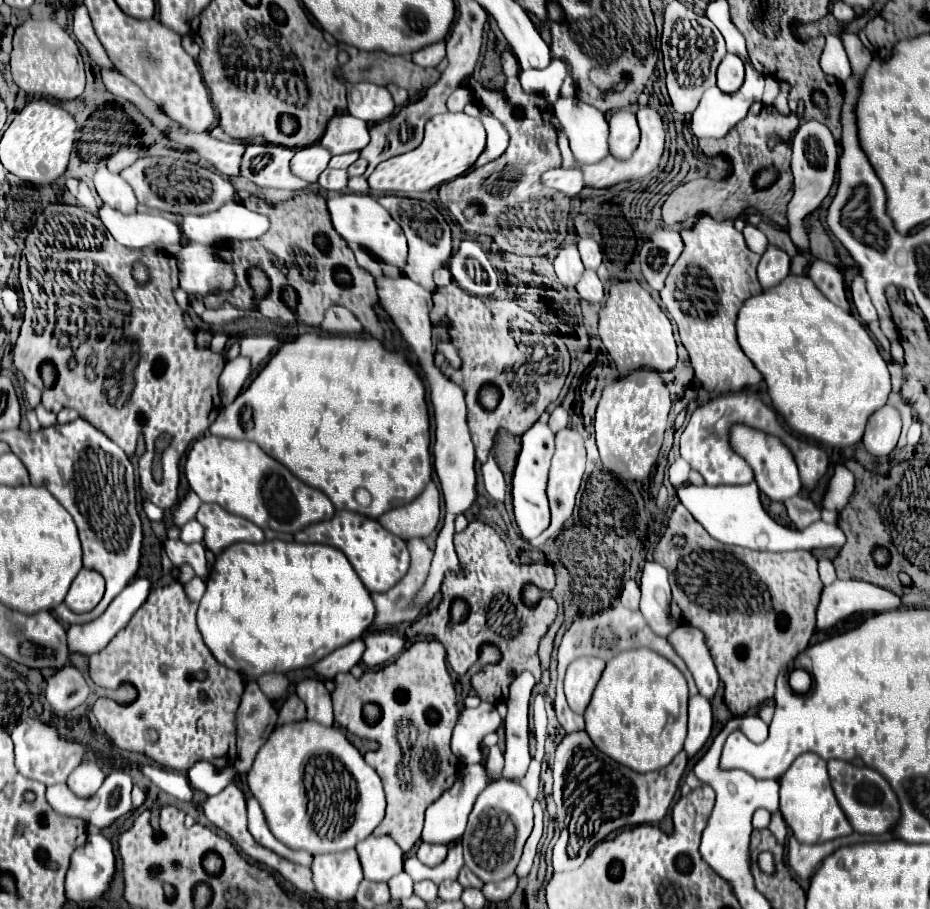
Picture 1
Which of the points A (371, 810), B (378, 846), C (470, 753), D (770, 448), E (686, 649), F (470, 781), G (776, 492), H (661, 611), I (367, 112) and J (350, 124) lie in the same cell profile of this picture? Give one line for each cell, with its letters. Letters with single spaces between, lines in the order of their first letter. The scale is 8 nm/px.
A
B
C
D G
E
F
H
I
J

